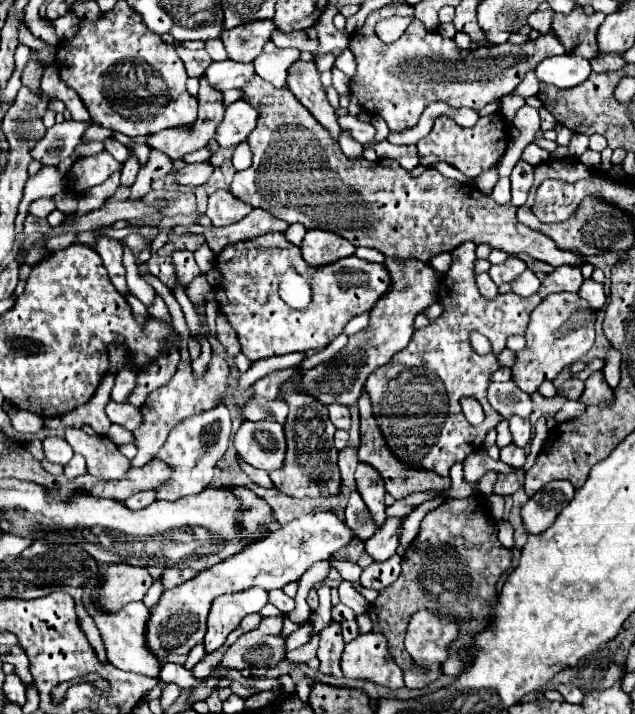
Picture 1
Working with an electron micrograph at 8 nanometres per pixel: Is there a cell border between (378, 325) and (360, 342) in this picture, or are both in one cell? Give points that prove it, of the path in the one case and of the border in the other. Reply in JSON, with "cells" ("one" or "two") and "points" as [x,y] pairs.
{"cells":"one","points":[[370,333]]}

